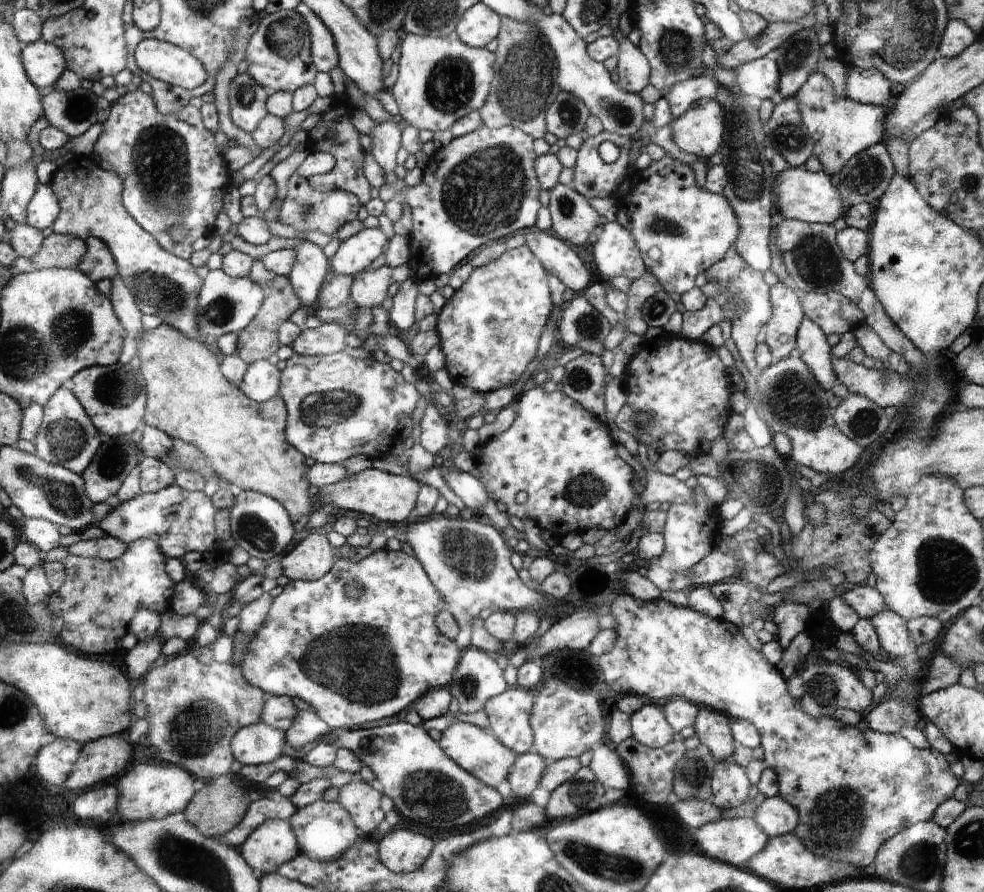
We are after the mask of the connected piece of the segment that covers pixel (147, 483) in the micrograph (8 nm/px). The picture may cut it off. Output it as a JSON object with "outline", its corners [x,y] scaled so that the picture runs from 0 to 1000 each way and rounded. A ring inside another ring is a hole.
{"outline":[[[147,511],[142,525],[143,547],[147,553],[161,553],[180,541],[177,525],[165,515]]]}

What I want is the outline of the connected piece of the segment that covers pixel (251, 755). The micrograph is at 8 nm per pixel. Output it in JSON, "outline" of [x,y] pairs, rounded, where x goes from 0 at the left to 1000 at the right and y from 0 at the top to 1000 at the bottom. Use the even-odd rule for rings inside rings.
{"outline":[[[262,809],[250,814],[238,827],[238,843],[241,852],[256,859],[272,857],[285,850],[289,843],[291,832],[290,820],[272,814],[269,809]]]}

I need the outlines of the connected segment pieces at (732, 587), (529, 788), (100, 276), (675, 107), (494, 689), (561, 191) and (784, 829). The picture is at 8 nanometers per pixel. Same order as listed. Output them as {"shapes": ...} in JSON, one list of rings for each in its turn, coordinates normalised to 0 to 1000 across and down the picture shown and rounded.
{"shapes":[[[[756,648],[747,652],[736,652],[722,657],[724,667],[736,683],[735,693],[747,701],[752,701],[750,682],[756,679],[761,672],[762,659]]],[[[543,842],[526,846],[514,872],[522,888],[524,900],[540,897],[541,888],[548,882],[549,872],[553,868],[553,859],[553,850]]],[[[92,266],[88,274],[90,275],[90,283],[80,302],[98,317],[109,313],[114,315],[120,313],[123,308],[123,299],[111,274],[101,266]]],[[[716,84],[701,87],[699,91],[694,91],[689,96],[685,96],[685,101],[675,107],[681,117],[683,136],[692,132],[693,128],[699,124],[705,114],[728,111],[730,101],[731,94]]],[[[476,724],[455,774],[466,789],[465,798],[482,800],[493,796],[498,785],[516,774],[516,767],[502,738],[498,738],[495,731]]],[[[571,206],[559,213],[556,233],[561,262],[572,271],[579,271],[581,276],[593,276],[610,247],[610,240],[600,231],[598,223]]],[[[778,893],[769,904],[765,917],[778,937],[797,937],[807,934],[814,922],[814,911],[806,901],[791,893]]]]}

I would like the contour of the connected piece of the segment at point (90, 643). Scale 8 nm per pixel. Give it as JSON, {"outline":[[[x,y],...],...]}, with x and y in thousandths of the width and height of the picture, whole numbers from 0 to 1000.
{"outline":[[[154,605],[136,608],[124,626],[115,629],[70,622],[65,632],[68,643],[65,657],[51,667],[47,678],[55,693],[64,693],[67,704],[63,715],[71,726],[85,733],[120,729],[122,717],[134,706],[140,684],[150,682],[164,689],[176,685],[180,652],[170,639],[169,619]]]}

